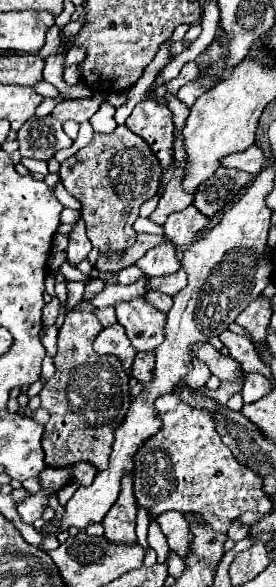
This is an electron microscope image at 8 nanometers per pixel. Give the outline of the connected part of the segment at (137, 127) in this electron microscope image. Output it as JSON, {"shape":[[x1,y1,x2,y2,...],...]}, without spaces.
{"shape":[[141,101,127,117,127,127,141,135,163,161,163,169,171,165,171,143,173,143,173,113,155,101]]}

